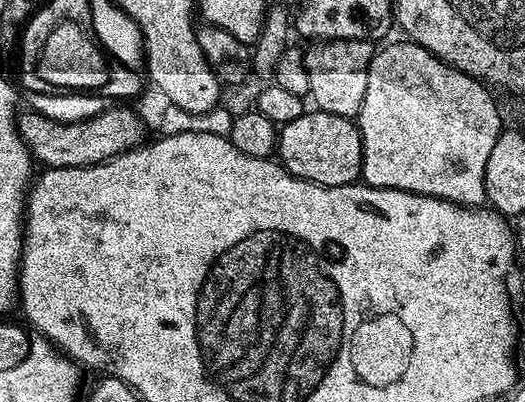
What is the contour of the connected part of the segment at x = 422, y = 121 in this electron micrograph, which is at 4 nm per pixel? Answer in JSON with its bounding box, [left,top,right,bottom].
[357,41,505,207]

